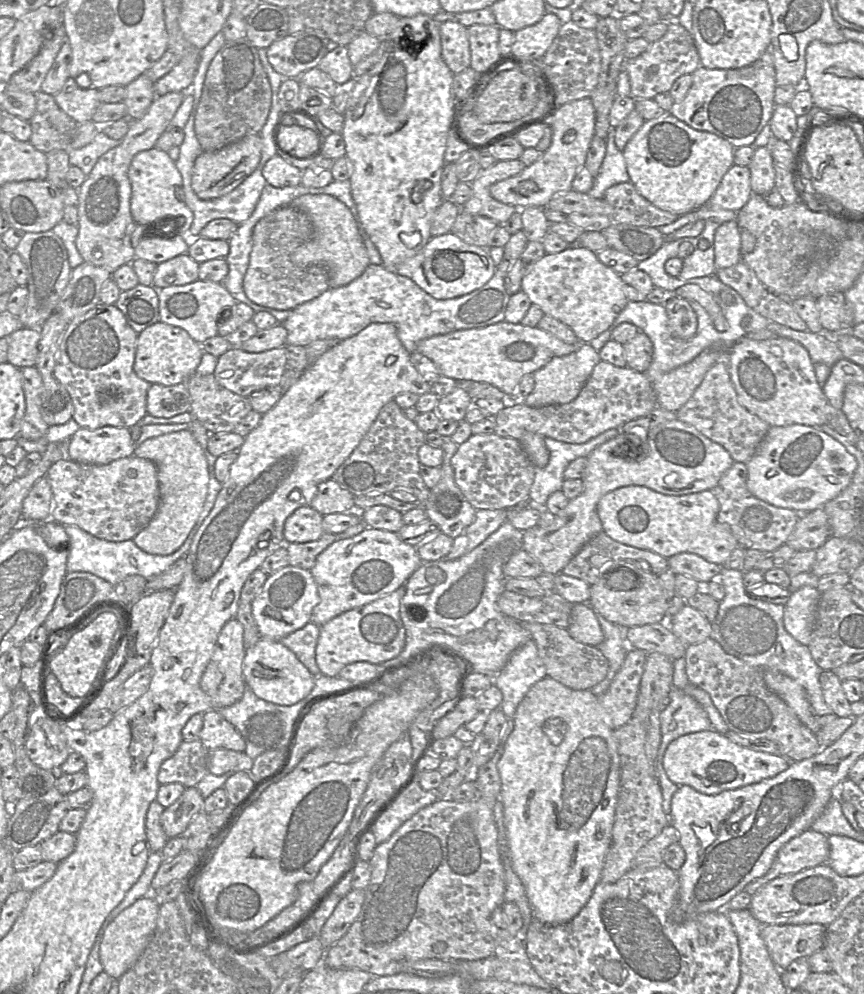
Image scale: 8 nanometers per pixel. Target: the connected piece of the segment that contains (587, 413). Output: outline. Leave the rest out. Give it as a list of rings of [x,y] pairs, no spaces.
[[[601,360],[573,401],[543,407],[530,407],[522,402],[505,406],[495,415],[494,433],[519,440],[524,433],[533,432],[561,442],[583,444],[609,429],[620,428],[626,422],[648,417],[656,407],[655,391],[645,373]]]

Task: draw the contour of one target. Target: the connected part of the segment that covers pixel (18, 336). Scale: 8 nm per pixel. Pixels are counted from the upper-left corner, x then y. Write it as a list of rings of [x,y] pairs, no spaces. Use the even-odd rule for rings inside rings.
[[[22,326],[7,337],[7,362],[17,368],[35,366],[41,338],[40,329]]]

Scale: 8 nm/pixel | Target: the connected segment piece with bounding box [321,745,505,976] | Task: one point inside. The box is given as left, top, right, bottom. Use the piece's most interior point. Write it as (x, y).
(434, 884)

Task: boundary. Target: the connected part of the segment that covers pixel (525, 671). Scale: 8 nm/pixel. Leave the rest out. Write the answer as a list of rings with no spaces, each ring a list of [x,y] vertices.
[[[533,639],[528,640],[509,657],[503,669],[493,678],[493,684],[501,691],[503,700],[500,709],[507,719],[513,719],[515,711],[529,689],[538,681],[547,677],[546,669],[539,658]]]

